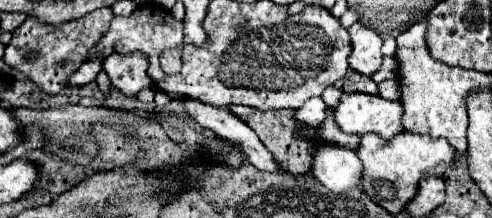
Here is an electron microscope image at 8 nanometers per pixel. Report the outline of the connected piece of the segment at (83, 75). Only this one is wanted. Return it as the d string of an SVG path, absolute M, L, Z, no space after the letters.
M98 59L86 61L78 71L74 71L68 77L68 87L84 87L84 85L92 83L96 79L96 75L98 75L100 69L102 69L102 63Z

